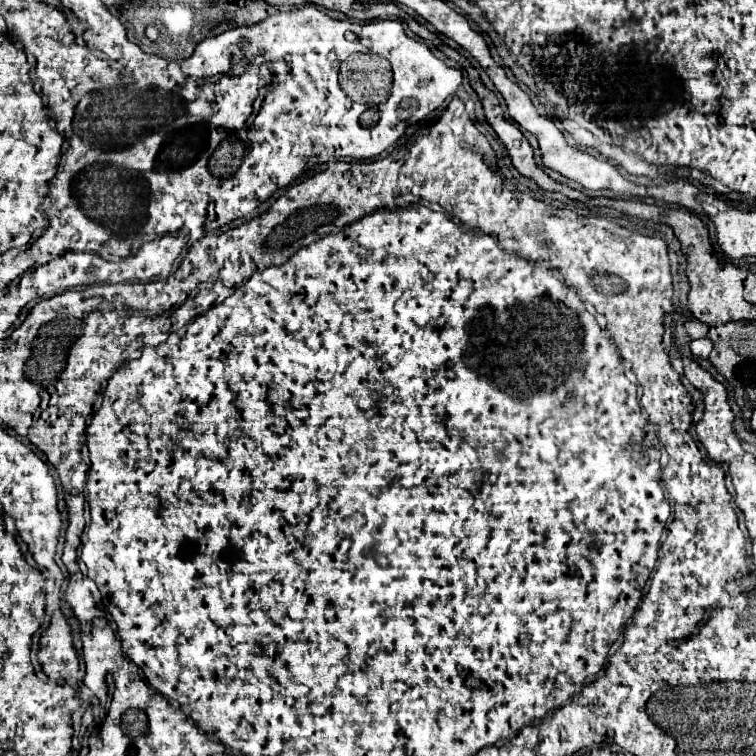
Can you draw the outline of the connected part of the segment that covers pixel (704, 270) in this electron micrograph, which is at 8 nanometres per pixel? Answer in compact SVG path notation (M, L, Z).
M682 244L682 252L688 258L688 280L690 280L690 310L692 314L700 320L706 322L710 326L714 324L726 324L730 320L752 320L750 302L744 300L742 290L744 290L744 280L748 270L734 266L730 262L726 262L720 254L708 250L708 244Z

